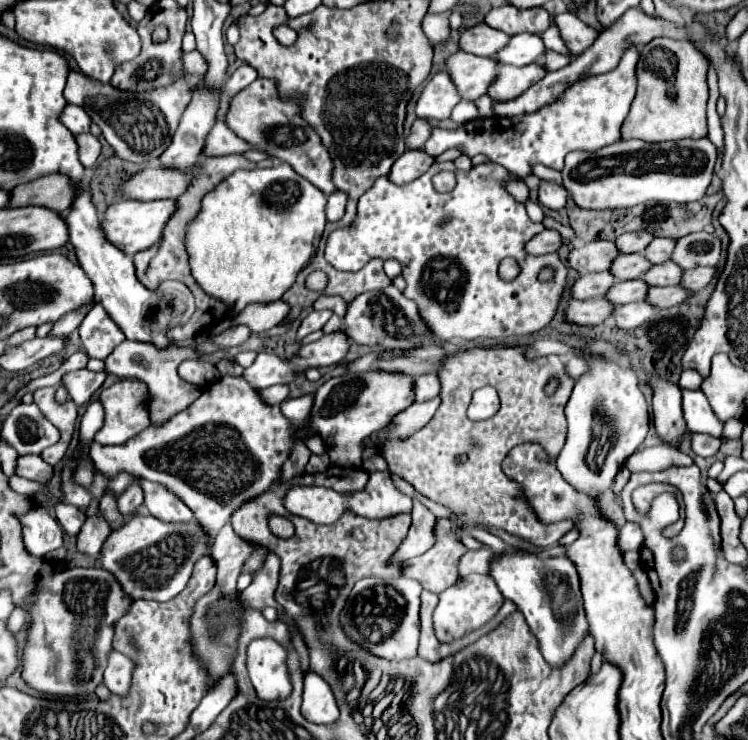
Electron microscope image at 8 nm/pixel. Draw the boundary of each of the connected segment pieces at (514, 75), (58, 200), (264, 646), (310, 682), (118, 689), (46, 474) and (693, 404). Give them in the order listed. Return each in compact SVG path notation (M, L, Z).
M534 62L522 68L516 66L500 66L498 68L498 78L494 80L494 84L490 86L488 94L494 100L512 100L518 94L522 94L522 90L528 90L534 82L542 80L546 76L546 66Z
M50 174L16 186L10 206L46 206L64 214L70 210L70 200L74 200L76 192L74 182L70 182L66 174Z
M272 638L254 640L248 646L248 672L262 700L286 700L292 694L286 648Z
M308 670L304 678L302 716L314 724L332 724L340 716L336 698L328 682L322 680L320 674L314 674L312 670Z
M120 652L108 654L108 668L106 668L106 686L114 694L126 694L130 686L130 676L134 670L134 662Z
M28 454L28 456L20 456L18 458L16 474L18 476L24 476L28 480L36 480L36 482L46 484L54 476L54 468L50 464L46 464L40 456Z
M682 388L682 412L690 432L704 432L722 438L722 422L714 416L706 396L700 390Z

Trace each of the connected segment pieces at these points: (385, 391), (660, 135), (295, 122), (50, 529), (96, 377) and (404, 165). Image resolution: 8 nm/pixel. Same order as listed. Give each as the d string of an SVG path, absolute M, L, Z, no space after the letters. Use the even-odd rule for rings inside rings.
M370 368L364 374L342 374L324 382L314 396L312 422L316 432L332 446L330 460L342 468L362 466L362 442L374 430L390 424L390 418L414 402L414 378L382 368Z
M654 38L642 46L638 60L638 92L632 102L630 114L622 124L622 140L640 138L646 142L666 142L680 138L704 138L706 124L706 86L708 60L690 42L670 38Z
M258 78L248 88L234 94L230 100L228 112L224 116L224 122L238 138L256 146L256 150L266 152L268 156L290 164L300 176L310 180L324 194L330 194L336 190L332 184L332 160L326 148L322 148L316 132L300 118L298 100L282 102L278 98L276 84L272 80Z
M34 506L22 518L22 532L26 550L38 558L44 558L48 552L62 548L64 534L56 518L48 514L46 508Z
M78 370L62 376L62 386L68 390L68 396L76 402L76 406L84 406L90 402L90 396L102 386L106 380L106 372L90 372Z
M406 150L392 166L390 170L390 180L396 184L406 184L416 178L420 178L432 164L434 156L426 154L424 150Z

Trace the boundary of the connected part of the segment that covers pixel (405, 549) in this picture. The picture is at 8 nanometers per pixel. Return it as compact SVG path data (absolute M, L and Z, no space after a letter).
M414 498L414 508L412 508L412 526L402 540L400 548L394 552L396 562L406 562L414 556L424 554L432 544L434 544L434 514L418 500Z

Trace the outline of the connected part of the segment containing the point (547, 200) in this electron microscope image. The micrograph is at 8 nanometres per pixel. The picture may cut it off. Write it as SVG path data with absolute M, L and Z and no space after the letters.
M542 182L538 194L540 194L540 204L544 208L548 208L548 210L562 210L562 208L566 208L568 194L558 184L554 184L554 182Z

